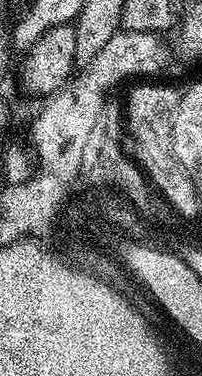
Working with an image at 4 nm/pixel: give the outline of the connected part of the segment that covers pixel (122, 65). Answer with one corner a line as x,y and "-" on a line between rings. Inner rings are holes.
120,29
113,40
108,40
105,48
101,48
101,52
89,60
87,66
82,67
60,90
56,90
44,101
47,103
31,122
29,146
34,157
35,154
39,157
48,175
54,177
56,174
71,174
71,170
79,166
79,154
83,154
87,130
91,130
91,122
95,122
95,110
99,110
99,98
103,98
103,90
107,90
107,86
115,90
126,78
147,80
150,74
159,74
166,68
171,54
173,58
173,50
163,40
153,32

